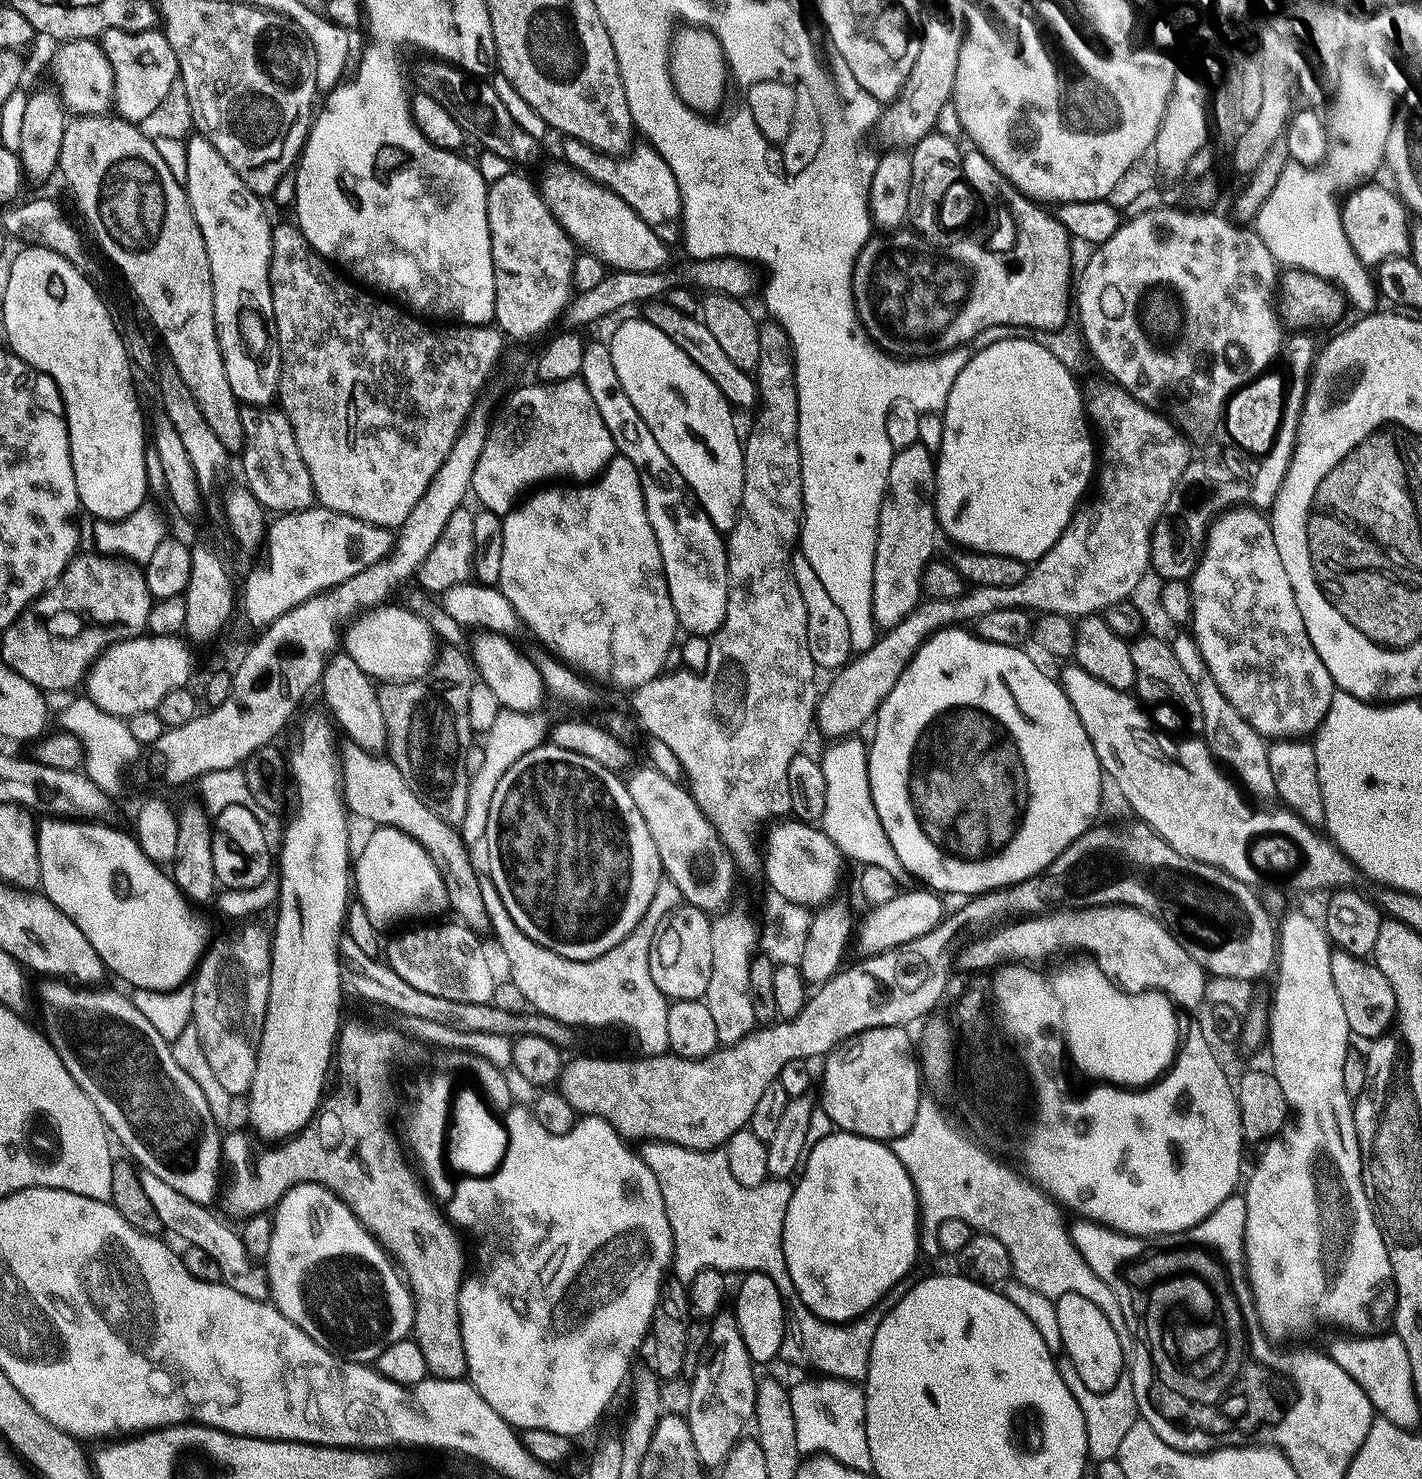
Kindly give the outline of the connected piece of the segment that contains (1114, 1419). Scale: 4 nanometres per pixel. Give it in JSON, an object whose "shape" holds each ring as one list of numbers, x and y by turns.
{"shape":[[1066,1362,1059,1363,1059,1373,1066,1380,1070,1392,1082,1406,1083,1416,1087,1424,1087,1444,1089,1459,1094,1462,1102,1460,1117,1460,1122,1444,1132,1435,1133,1428,1140,1421,1138,1410,1138,1396,1134,1391,1134,1382,1131,1373,1126,1372,1119,1380,1118,1386,1111,1392,1096,1393,1085,1386,1077,1372,1072,1371,1071,1365]]}

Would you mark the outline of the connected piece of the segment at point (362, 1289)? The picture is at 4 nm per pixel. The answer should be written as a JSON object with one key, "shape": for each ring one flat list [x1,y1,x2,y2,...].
{"shape":[[299,1184,294,1190,290,1190,284,1195,284,1200,274,1212,274,1238,270,1242,270,1254,266,1261,268,1270,268,1281,272,1287,271,1303,279,1310,298,1330,302,1330,318,1346,322,1346,330,1354,339,1356,342,1360,347,1360,349,1364,375,1365,390,1346,398,1342,409,1339,413,1335,416,1327,416,1302,412,1298,412,1290,408,1287,401,1269,397,1267,388,1251,384,1249,379,1240,369,1232,368,1227,348,1209,348,1205,328,1188,323,1188,321,1184]]}

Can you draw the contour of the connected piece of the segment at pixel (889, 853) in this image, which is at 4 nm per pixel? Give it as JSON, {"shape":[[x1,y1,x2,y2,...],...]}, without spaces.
{"shape":[[844,738,833,744,836,745,822,756,826,774,826,814,822,831,849,861,857,860,864,868,886,870,894,874,896,880,907,881,908,872,902,862,898,862,898,854,894,854,894,846,890,846,890,838,886,838,886,830,874,806,868,773,869,745,865,741,863,744,860,738]]}

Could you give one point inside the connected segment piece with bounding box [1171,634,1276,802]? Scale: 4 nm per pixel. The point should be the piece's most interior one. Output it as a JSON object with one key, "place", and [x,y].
{"place":[1236,745]}

